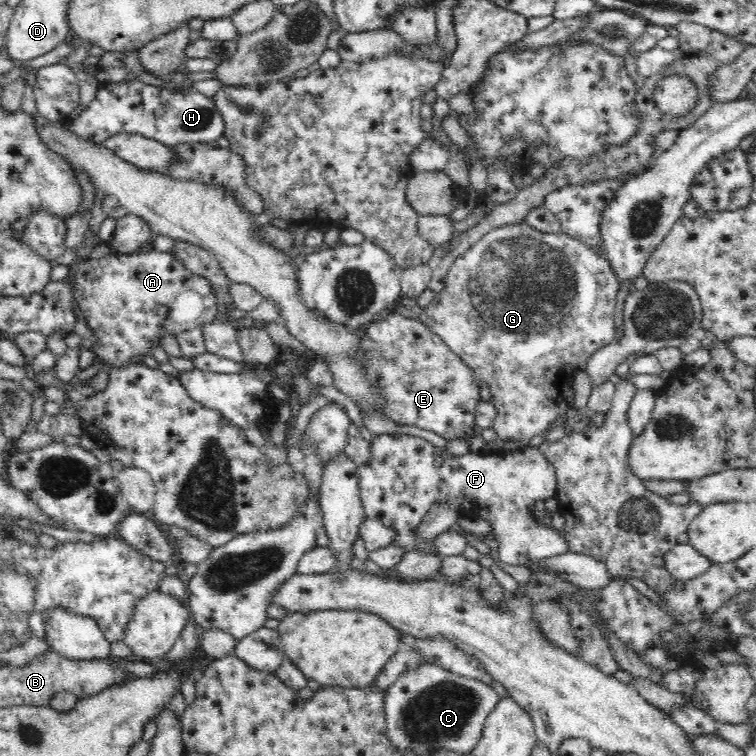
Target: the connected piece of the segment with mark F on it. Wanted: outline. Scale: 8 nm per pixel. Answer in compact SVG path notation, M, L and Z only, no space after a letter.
M380 434L370 442L369 459L355 466L357 490L366 517L378 519L384 526L393 528L396 533L414 532L418 525L431 512L433 507L447 507L457 513L466 506L476 508L476 516L486 520L498 542L500 560L511 565L527 565L532 559L543 559L568 551L565 540L547 521L538 522L533 511L537 500L554 499L557 493L557 480L553 466L544 455L533 447L516 449L510 453L473 453L471 450L461 455L452 455L448 448L434 446L432 442L412 436L412 434Z

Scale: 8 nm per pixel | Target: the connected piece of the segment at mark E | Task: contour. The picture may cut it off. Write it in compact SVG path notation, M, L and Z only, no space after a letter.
M395 310L384 312L383 316L363 329L353 352L353 360L356 365L360 365L361 372L364 372L366 383L372 385L374 397L380 399L378 407L384 419L390 418L400 425L411 424L432 431L447 441L472 438L477 434L475 410L481 397L480 386L474 381L472 370L418 319L407 318Z

